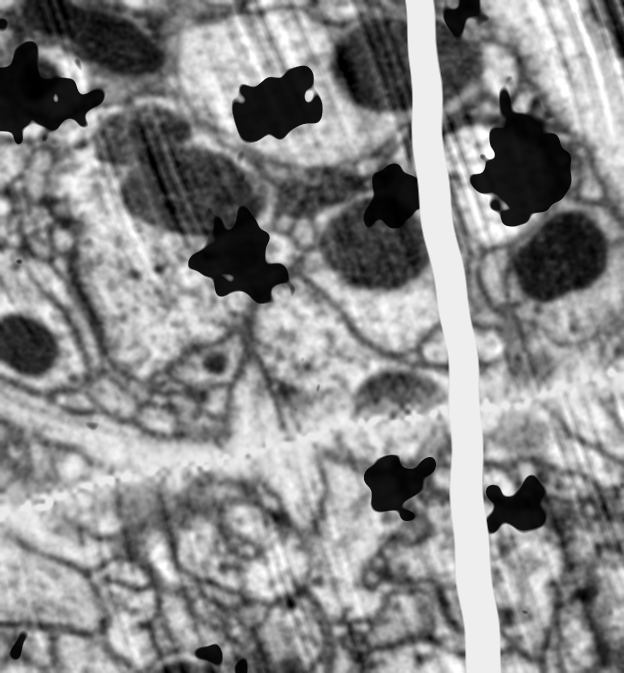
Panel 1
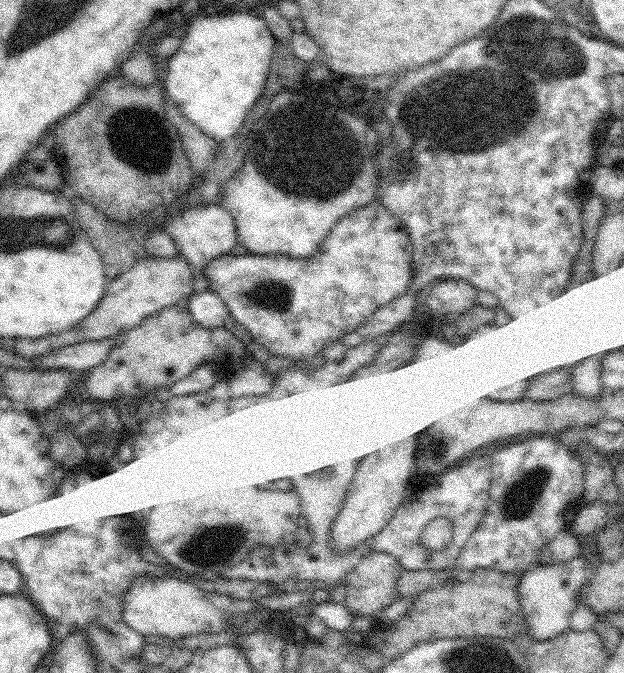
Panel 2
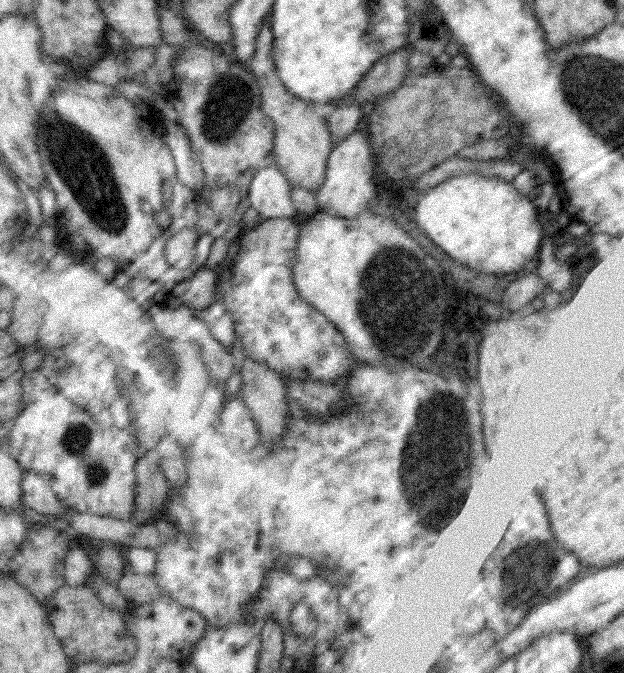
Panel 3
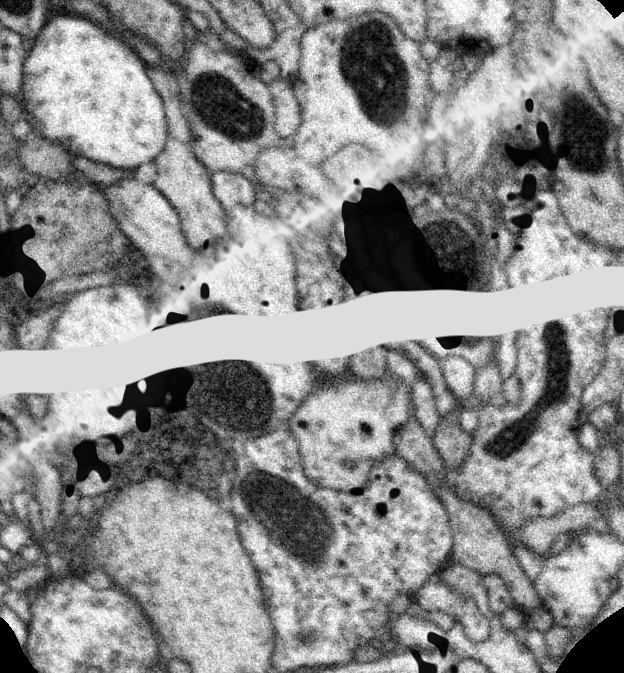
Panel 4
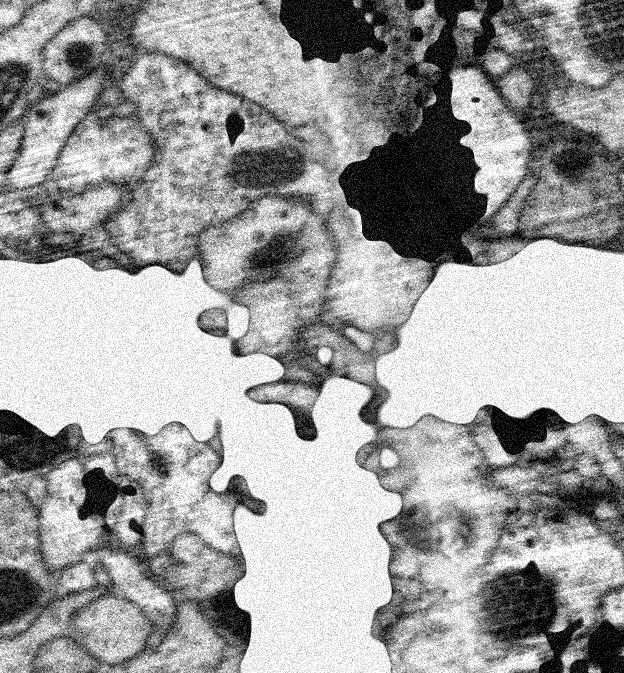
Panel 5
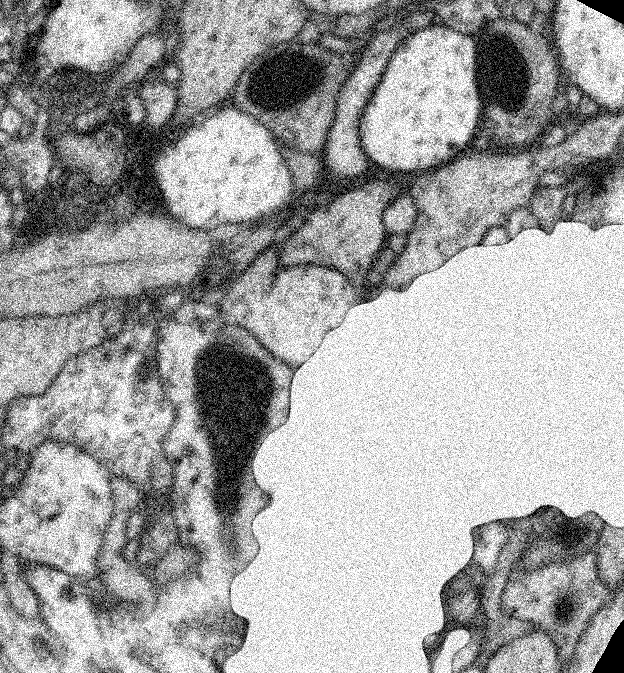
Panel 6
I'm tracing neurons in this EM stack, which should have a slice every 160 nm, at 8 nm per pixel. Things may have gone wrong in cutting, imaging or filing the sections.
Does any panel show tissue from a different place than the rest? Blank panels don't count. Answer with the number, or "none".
none

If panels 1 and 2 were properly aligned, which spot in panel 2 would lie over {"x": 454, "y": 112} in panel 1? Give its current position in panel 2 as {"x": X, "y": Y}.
{"x": 271, "y": 3}

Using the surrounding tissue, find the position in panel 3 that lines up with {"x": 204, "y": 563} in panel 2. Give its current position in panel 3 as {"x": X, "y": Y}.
{"x": 56, "y": 151}

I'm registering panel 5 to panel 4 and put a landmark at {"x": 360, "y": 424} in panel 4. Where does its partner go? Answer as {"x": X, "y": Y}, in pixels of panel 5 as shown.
{"x": 261, "y": 279}

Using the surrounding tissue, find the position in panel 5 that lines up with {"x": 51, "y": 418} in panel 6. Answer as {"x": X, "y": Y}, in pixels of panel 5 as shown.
{"x": 189, "y": 108}

